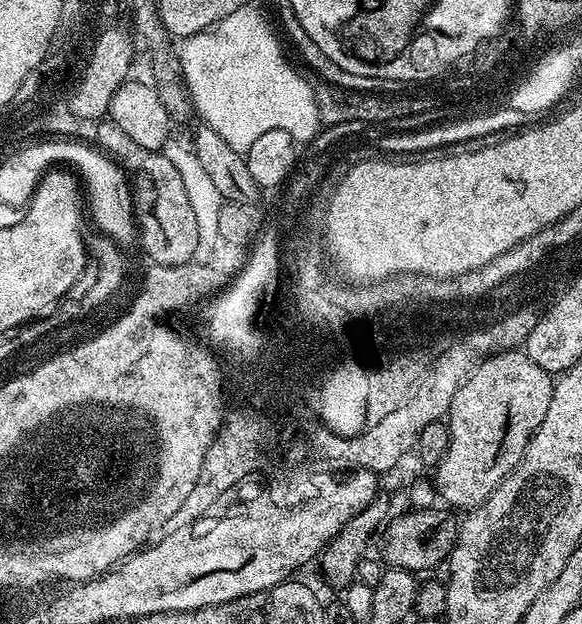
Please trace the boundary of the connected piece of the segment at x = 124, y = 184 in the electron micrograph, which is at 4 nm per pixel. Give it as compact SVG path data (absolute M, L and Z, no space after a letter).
M48 140L45 142L34 142L23 147L18 148L19 152L26 154L26 158L36 158L36 162L44 162L44 169L49 171L51 166L56 166L58 162L64 162L77 174L80 179L85 197L88 196L88 202L86 201L88 212L92 214L92 218L95 224L110 238L113 243L116 243L119 247L130 245L136 240L136 225L134 223L133 212L133 196L130 195L129 181L126 179L124 171L103 151L96 149L95 147L88 147L84 144L76 144L74 140Z

